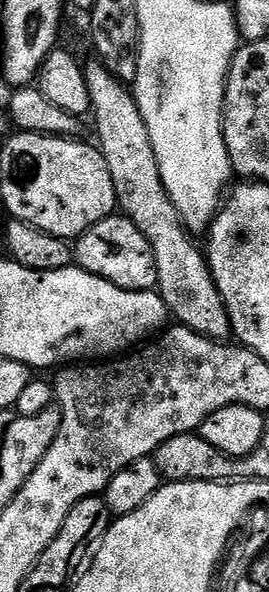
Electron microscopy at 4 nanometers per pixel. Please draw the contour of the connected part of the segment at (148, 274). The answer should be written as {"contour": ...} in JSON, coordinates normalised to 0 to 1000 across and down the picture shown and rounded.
{"contour":[[[409,365],[353,378],[279,409],[279,443],[301,454],[461,490],[569,490],[584,480],[576,432],[546,399],[461,365]]]}

